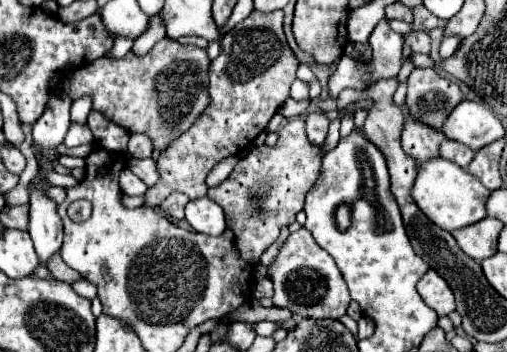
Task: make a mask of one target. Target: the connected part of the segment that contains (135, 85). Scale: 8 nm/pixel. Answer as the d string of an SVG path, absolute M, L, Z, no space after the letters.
M161 39L147 55L129 51L125 57L101 57L91 65L73 71L63 89L75 101L83 95L91 97L93 111L103 113L109 121L127 133L143 133L153 141L153 159L157 159L173 139L183 135L211 103L207 51L181 45L173 39Z

